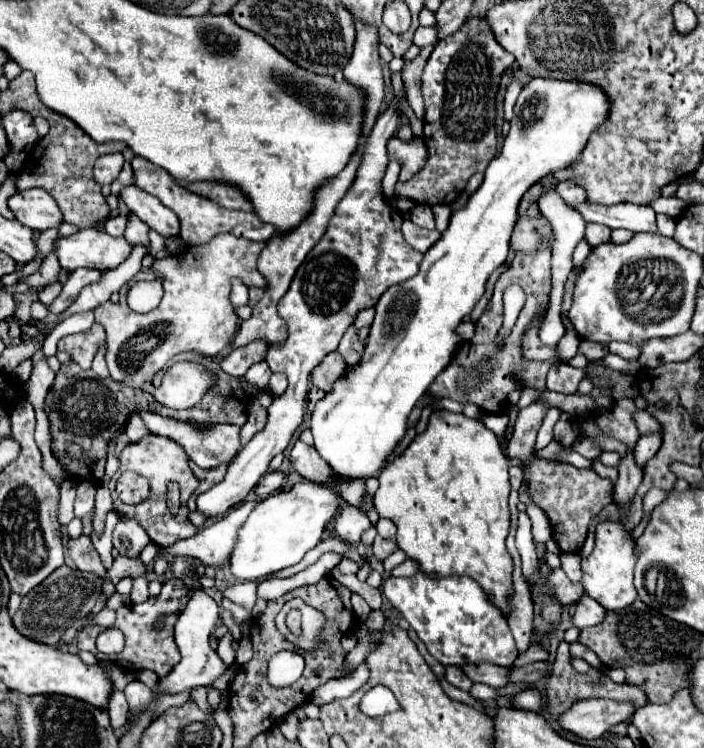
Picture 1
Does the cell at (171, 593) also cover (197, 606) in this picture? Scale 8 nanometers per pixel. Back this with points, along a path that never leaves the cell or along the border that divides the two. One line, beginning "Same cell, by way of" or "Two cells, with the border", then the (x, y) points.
Two cells, with the border (162, 678), (168, 676), (181, 660), (180, 651), (174, 640), (174, 624), (180, 612), (184, 610), (188, 603), (189, 588)

